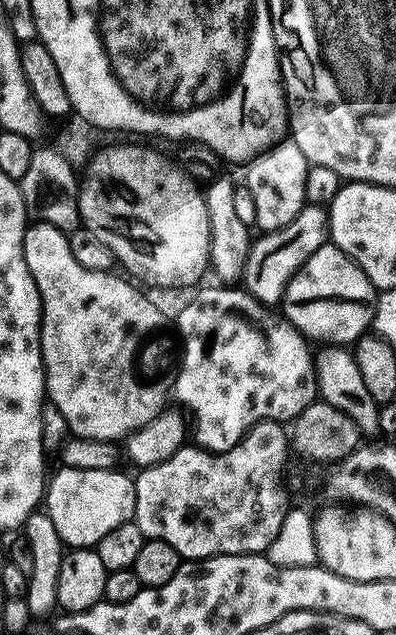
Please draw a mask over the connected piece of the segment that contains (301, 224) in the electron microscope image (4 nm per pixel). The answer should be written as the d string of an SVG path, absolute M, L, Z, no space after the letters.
M307 204L304 205L300 214L295 217L292 222L285 224L285 228L280 230L269 230L260 233L258 237L252 241L251 251L247 257L247 267L243 270L242 281L247 282L245 285L246 293L250 294L258 302L262 302L268 308L275 308L280 305L283 290L287 287L287 281L307 263L307 258L313 256L313 252L317 252L317 248L325 245L329 238L329 214L322 205Z

